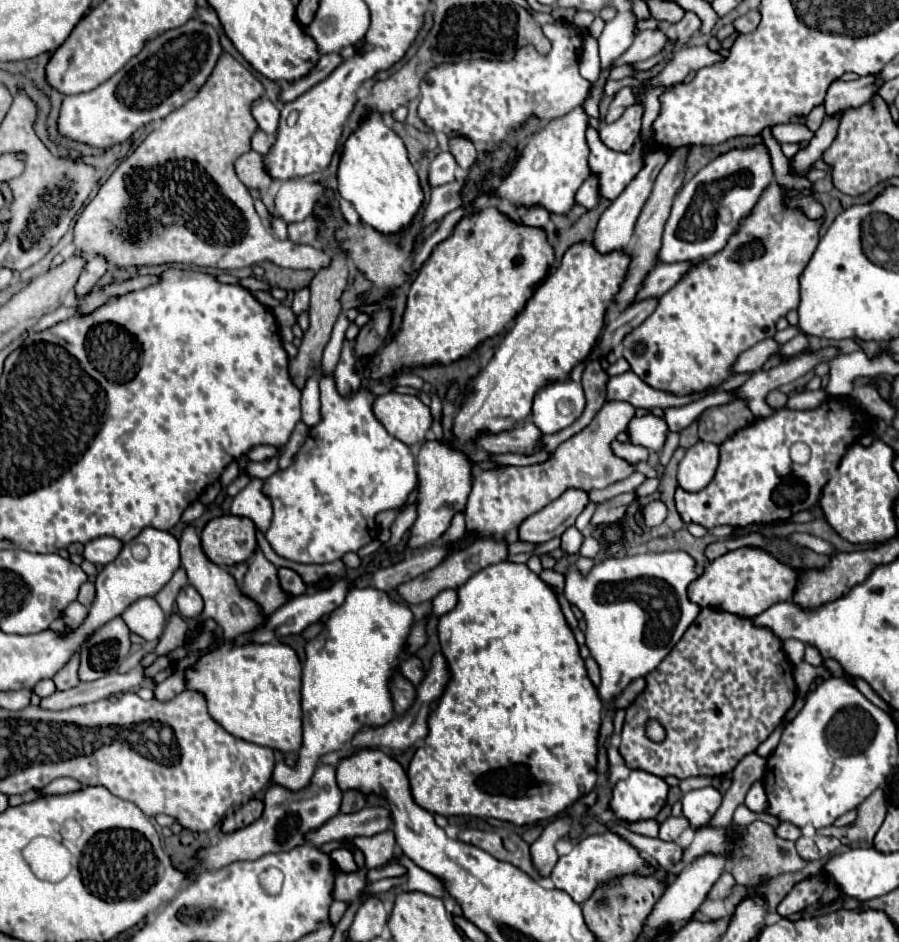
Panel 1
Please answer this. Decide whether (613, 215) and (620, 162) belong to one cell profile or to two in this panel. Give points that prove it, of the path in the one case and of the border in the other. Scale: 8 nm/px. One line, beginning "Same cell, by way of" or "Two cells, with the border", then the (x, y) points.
Two cells, with the border (611, 201), (614, 201), (623, 192), (623, 189), (627, 187), (631, 179), (641, 169), (645, 145)

